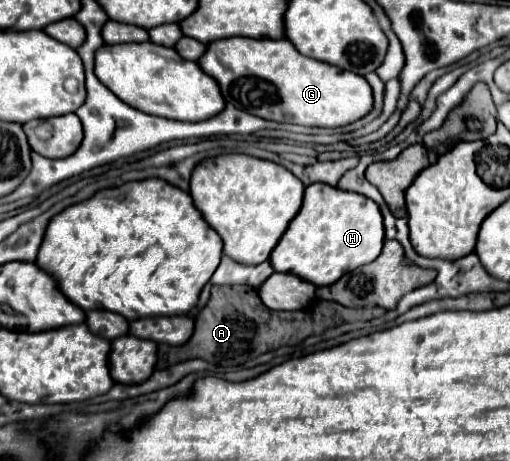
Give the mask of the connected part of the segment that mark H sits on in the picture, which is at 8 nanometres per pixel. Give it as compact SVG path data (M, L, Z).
M314 183L306 187L304 203L274 247L270 263L280 273L294 273L314 285L330 285L342 275L372 263L380 255L382 245L382 213L372 199L326 183Z

